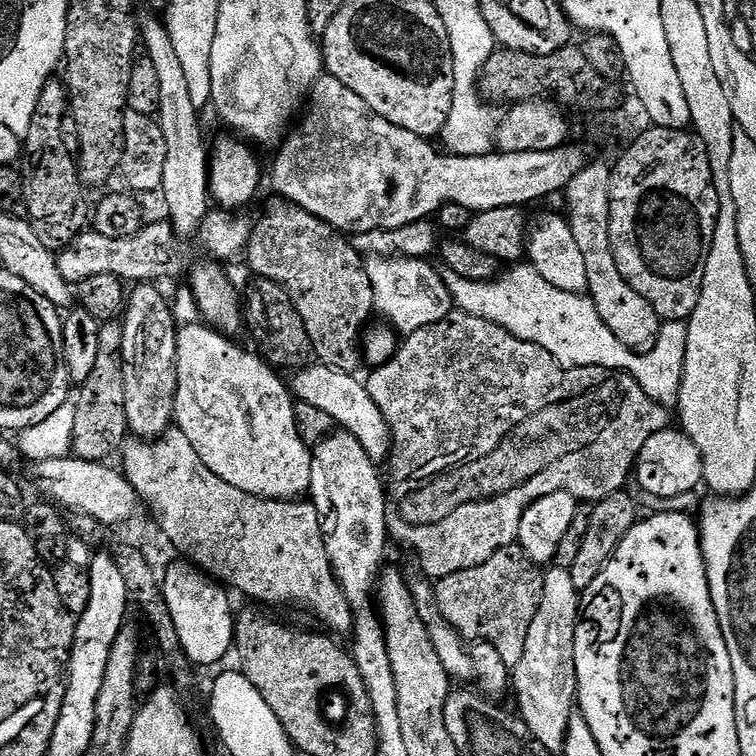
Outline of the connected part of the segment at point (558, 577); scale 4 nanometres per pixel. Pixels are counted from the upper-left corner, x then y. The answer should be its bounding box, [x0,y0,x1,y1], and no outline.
[510,567,581,754]

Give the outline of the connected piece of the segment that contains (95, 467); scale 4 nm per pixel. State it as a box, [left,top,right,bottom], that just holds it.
[31,458,142,526]

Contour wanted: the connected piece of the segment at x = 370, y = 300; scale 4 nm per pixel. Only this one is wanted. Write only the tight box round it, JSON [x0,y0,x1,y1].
[246,198,376,373]

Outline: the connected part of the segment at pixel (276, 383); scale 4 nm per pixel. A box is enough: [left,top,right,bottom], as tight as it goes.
[174,322,312,500]

